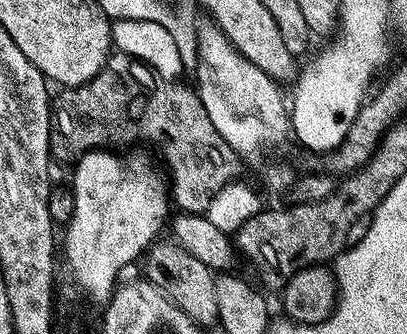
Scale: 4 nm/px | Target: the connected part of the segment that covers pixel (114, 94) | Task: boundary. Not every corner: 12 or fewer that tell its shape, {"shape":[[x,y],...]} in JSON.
{"shape":[[120,51],[52,112],[72,157],[151,140],[202,214],[244,167],[197,91]]}

